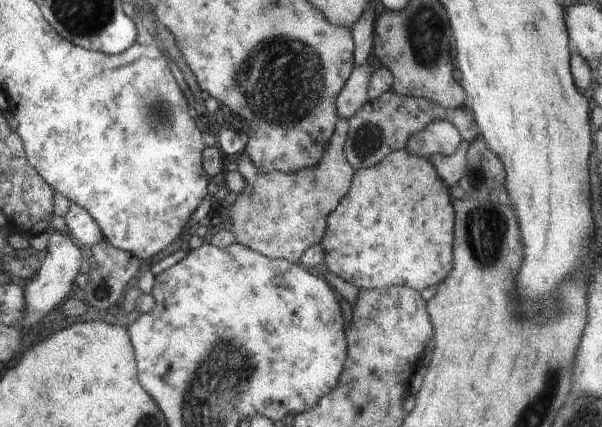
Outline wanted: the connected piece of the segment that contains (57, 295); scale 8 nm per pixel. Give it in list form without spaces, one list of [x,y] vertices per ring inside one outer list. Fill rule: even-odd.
[[[55,231],[50,236],[46,252],[41,258],[39,273],[32,280],[23,283],[26,306],[24,306],[24,318],[22,318],[22,327],[20,327],[22,331],[34,326],[34,322],[42,320],[52,308],[56,308],[60,302],[66,302],[71,296],[74,278],[84,262],[82,249],[78,248],[78,245],[73,243],[68,235],[60,234],[60,231]]]

